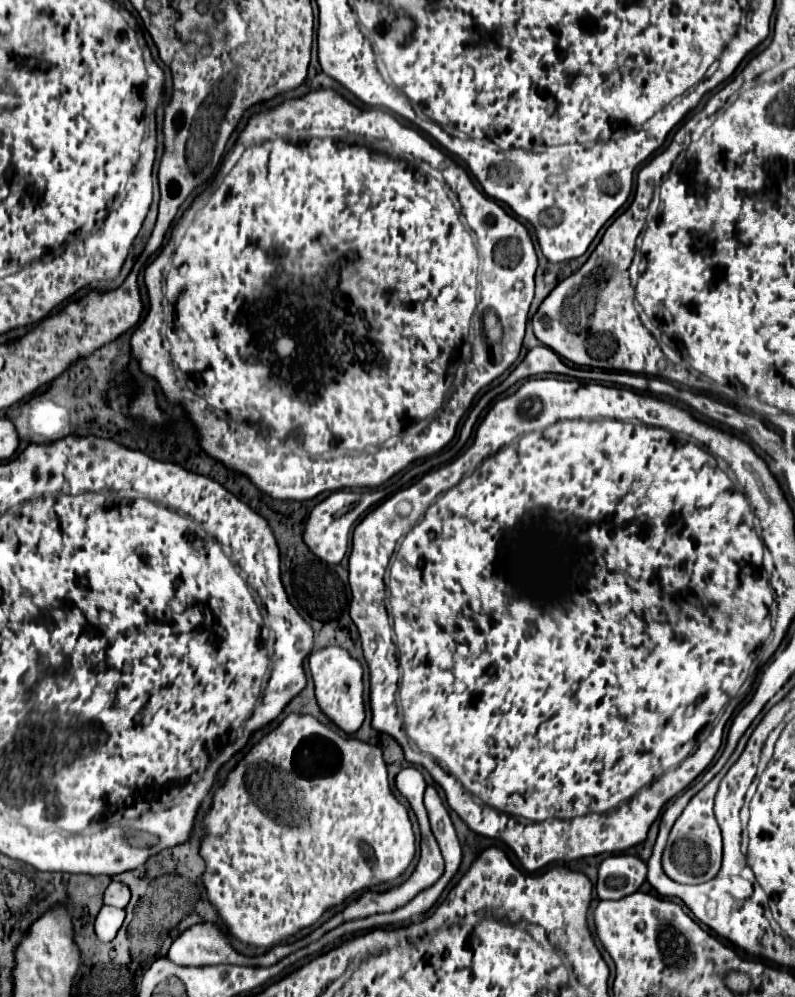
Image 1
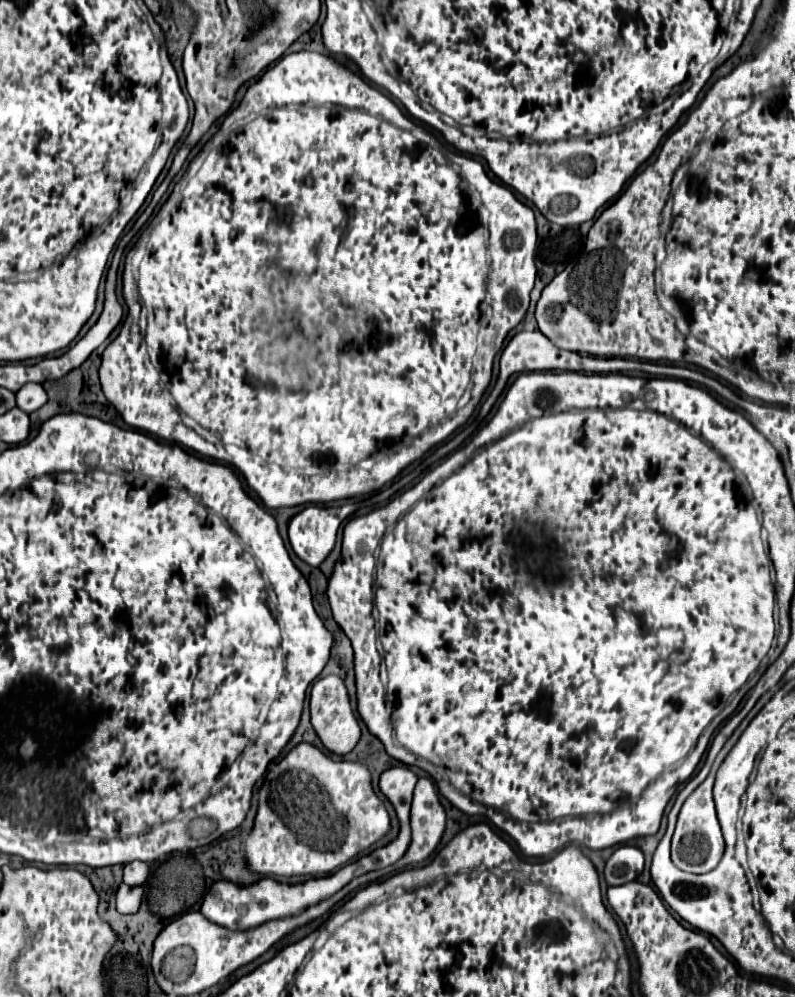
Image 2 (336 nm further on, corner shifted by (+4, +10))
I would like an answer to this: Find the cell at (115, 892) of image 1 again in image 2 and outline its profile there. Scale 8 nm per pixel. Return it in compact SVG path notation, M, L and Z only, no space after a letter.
M130 862L124 866L124 882L128 886L138 886L144 884L150 876L150 866L146 862Z

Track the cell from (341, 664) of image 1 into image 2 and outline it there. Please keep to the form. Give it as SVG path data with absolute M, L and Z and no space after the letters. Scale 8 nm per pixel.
M338 676L320 678L312 686L312 696L310 696L310 722L312 722L312 728L316 730L318 738L322 740L322 744L332 754L344 756L344 754L352 752L352 748L358 744L358 740L360 740L360 726L358 726L358 720L356 720L356 716L352 712L346 686L344 686L344 682Z

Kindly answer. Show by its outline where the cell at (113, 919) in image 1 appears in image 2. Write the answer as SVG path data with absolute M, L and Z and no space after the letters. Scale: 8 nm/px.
M122 884L116 894L116 908L120 914L136 914L144 898L142 886L126 886Z

